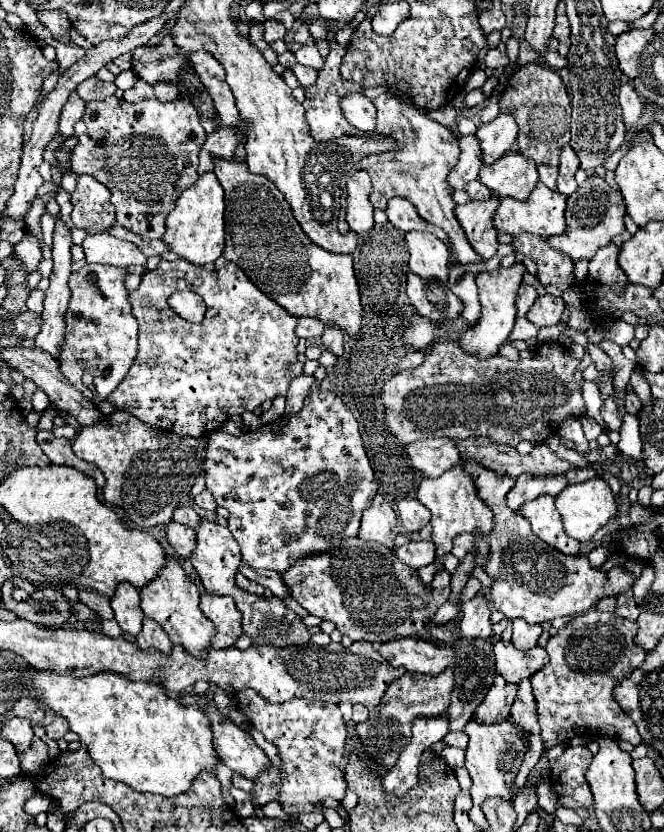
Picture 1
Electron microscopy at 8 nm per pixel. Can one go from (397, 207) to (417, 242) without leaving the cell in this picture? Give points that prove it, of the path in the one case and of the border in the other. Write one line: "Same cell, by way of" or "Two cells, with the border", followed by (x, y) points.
Two cells, with the border (405, 233), (414, 230), (431, 232), (432, 234), (435, 234), (438, 238), (440, 238), (442, 242), (444, 242), (445, 247), (450, 248)

